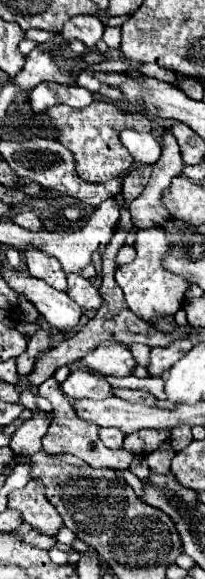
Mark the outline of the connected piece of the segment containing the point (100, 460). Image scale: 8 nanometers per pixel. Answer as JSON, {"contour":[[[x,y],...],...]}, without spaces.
{"contour":[[[50,377],[39,385],[38,393],[41,397],[49,399],[53,409],[55,409],[55,419],[49,425],[47,435],[43,437],[43,451],[47,451],[47,453],[71,453],[71,455],[83,459],[85,463],[89,463],[91,467],[109,467],[109,469],[127,469],[129,467],[129,463],[133,461],[135,455],[125,451],[125,449],[107,449],[99,439],[99,427],[95,423],[89,423],[89,421],[77,417],[71,403],[59,391],[59,383],[54,377]]]}

